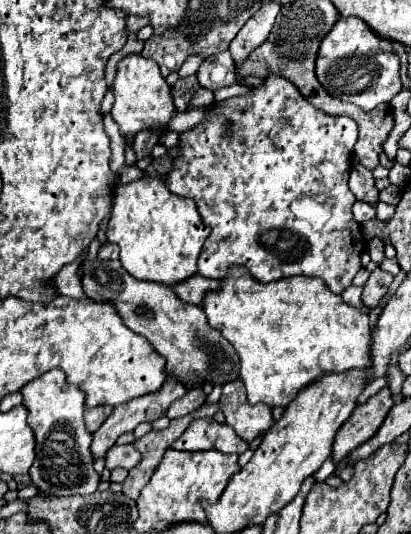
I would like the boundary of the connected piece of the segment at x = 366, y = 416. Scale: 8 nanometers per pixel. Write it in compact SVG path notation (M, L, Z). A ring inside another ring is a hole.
M385 385L379 393L369 397L363 405L355 407L351 417L339 429L335 443L333 443L333 459L335 463L343 461L353 449L369 441L377 429L381 427L383 419L387 417L389 409L393 407L393 395L389 385Z

